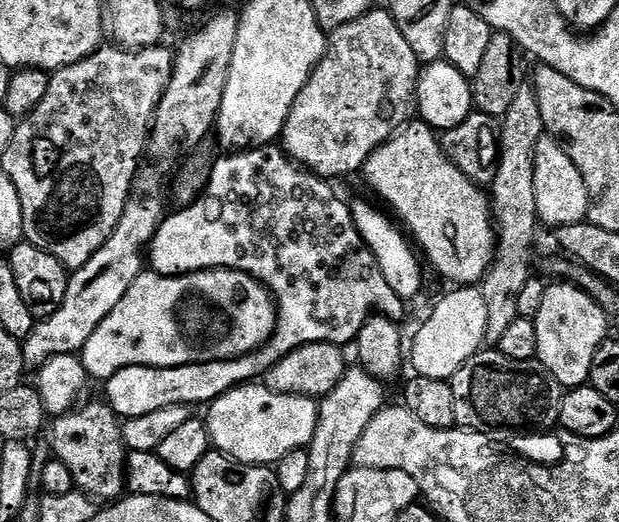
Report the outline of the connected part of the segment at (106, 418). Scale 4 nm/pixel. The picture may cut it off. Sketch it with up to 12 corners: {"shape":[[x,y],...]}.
{"shape":[[108,402],[52,420],[52,454],[98,501],[127,491],[123,423]]}

